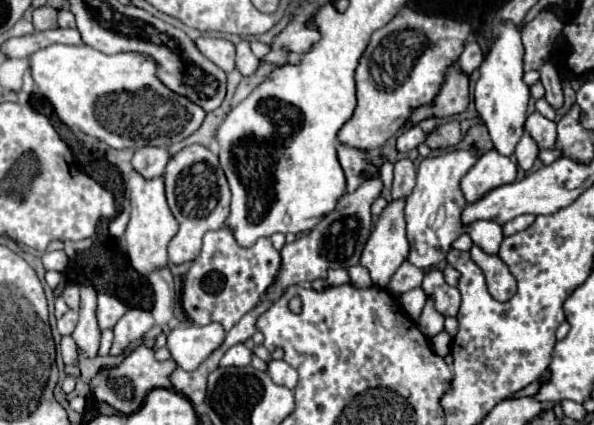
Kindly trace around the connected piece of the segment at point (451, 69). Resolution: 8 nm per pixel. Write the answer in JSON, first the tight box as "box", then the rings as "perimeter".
{"box":[406,61,470,127],"perimeter":[[[456,61],[450,63],[444,71],[444,83],[442,83],[436,99],[424,107],[414,109],[412,115],[408,117],[406,125],[414,127],[420,121],[430,119],[430,117],[444,119],[444,117],[464,113],[468,107],[468,83],[470,83],[470,75],[464,73]]]}

